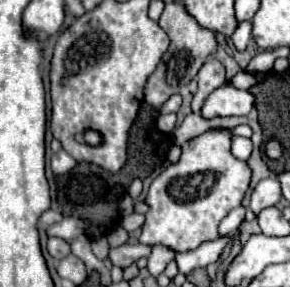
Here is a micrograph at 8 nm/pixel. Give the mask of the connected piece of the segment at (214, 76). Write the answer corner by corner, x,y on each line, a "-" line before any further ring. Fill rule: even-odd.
209,57
207,63
201,67
201,71
197,73
197,79
199,79
199,89
197,89
197,93
193,97
193,103
191,103
193,113
199,113
205,99
207,99
207,95
227,81
223,65
213,57

